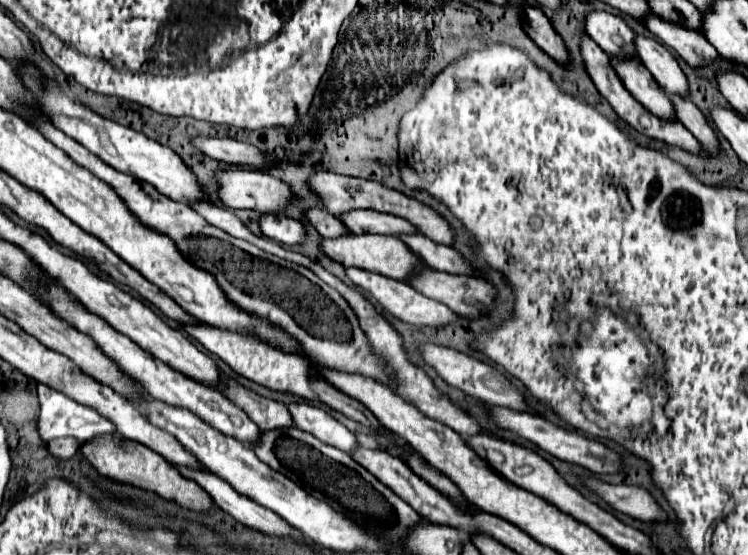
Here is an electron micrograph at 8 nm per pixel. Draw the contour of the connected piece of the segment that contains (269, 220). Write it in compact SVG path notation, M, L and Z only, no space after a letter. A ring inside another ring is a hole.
M265 213L259 217L259 229L265 237L283 245L297 245L305 235L305 227L301 225L301 221L273 213Z

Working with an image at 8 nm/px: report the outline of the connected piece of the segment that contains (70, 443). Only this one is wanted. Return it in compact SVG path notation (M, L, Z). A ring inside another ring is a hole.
M59 437L59 439L51 439L47 445L49 445L49 451L51 451L55 457L69 459L69 457L73 457L73 455L79 451L81 441L75 439L75 437Z

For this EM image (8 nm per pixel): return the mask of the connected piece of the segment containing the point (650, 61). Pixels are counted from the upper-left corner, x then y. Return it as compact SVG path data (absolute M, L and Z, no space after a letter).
M635 35L633 45L637 49L641 63L651 71L651 75L663 89L669 89L671 93L681 93L683 97L687 97L687 79L679 63L657 39Z

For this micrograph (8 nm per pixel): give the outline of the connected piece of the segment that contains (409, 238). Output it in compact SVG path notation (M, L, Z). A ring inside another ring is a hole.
M401 233L397 235L413 255L417 255L423 263L427 263L433 269L441 269L447 273L457 273L457 275L473 275L473 269L465 263L465 259L453 251L449 245L439 245L425 237L423 233Z

